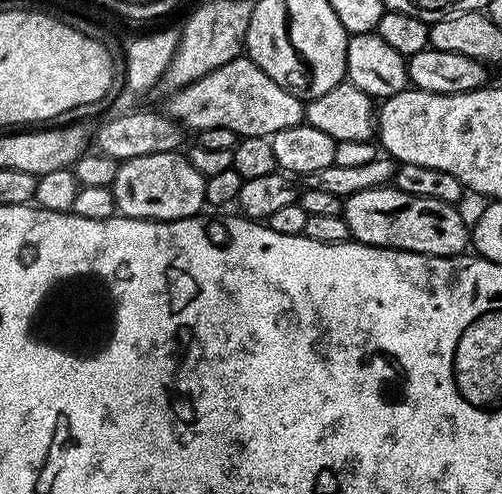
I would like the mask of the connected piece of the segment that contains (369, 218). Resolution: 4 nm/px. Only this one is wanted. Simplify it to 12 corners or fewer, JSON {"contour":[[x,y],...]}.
{"contour":[[395,185],[343,199],[352,238],[455,258],[470,226],[451,202]]}

